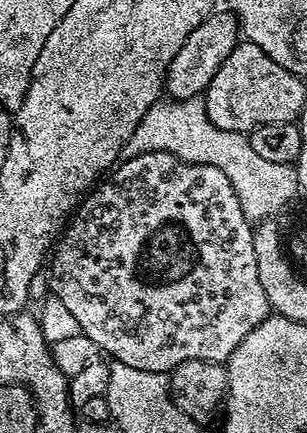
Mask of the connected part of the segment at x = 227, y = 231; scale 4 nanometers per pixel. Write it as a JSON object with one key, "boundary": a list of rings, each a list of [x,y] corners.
{"boundary":[[[162,151],[143,153],[118,162],[112,168],[108,178],[98,182],[82,198],[77,210],[73,212],[67,226],[62,230],[52,248],[51,262],[48,267],[53,274],[53,280],[49,283],[53,291],[50,292],[75,317],[75,321],[79,321],[81,334],[93,342],[98,352],[106,351],[101,353],[108,356],[110,360],[131,365],[131,369],[168,373],[179,365],[183,365],[183,361],[225,363],[231,357],[231,353],[235,353],[243,337],[247,337],[247,333],[251,333],[251,329],[259,326],[271,313],[267,293],[263,293],[263,285],[259,285],[259,268],[255,265],[253,227],[243,213],[239,199],[235,197],[235,189],[231,189],[231,181],[227,181],[227,173],[223,173],[221,169],[215,169],[213,165],[188,163],[171,153]]]}

